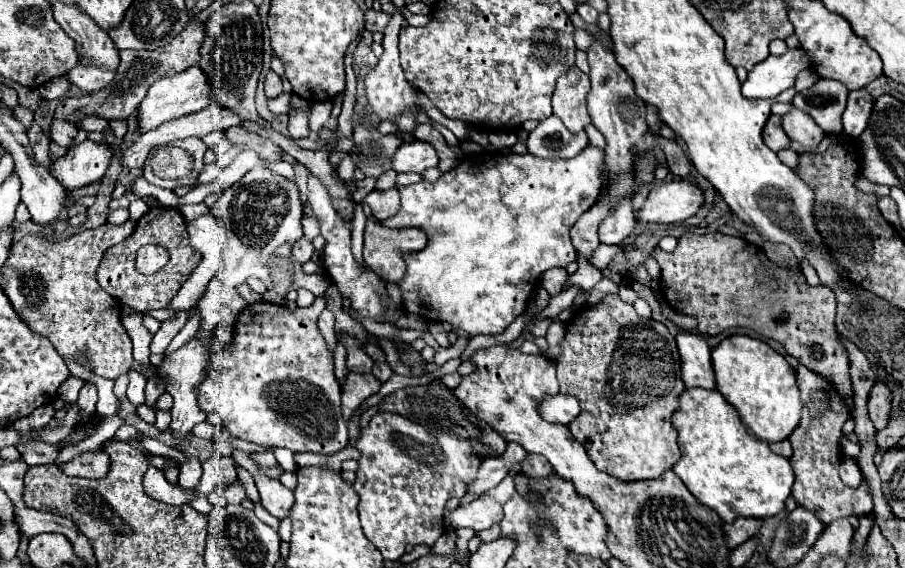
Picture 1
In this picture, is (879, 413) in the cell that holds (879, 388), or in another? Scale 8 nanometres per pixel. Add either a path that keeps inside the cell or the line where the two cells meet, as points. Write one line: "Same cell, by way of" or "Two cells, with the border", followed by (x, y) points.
Same cell, by way of (882, 401)

